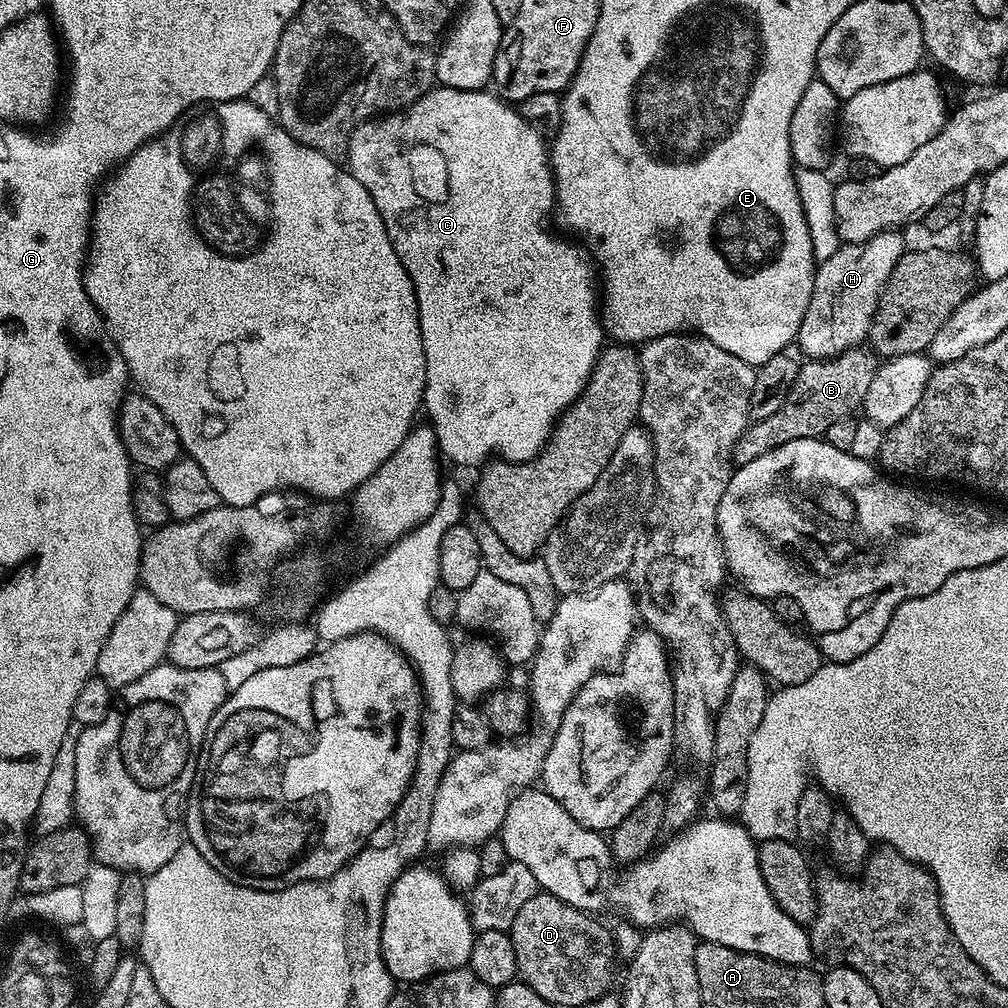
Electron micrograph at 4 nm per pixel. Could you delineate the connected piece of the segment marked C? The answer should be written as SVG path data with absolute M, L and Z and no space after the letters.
M433 86L409 108L364 121L353 130L348 140L347 171L358 178L358 182L366 186L366 194L374 198L374 206L378 206L378 214L386 226L386 234L412 280L412 290L416 294L422 350L426 354L422 408L425 413L428 411L427 423L436 434L436 447L440 449L443 459L453 460L464 468L471 464L483 465L489 458L511 460L514 464L534 459L548 445L557 420L584 392L596 359L606 344L602 312L598 307L598 284L594 279L594 264L589 253L584 250L579 252L570 241L559 240L550 229L544 228L548 215L551 217L556 207L556 182L552 179L546 136L544 140L543 134L536 128L539 127L525 120L511 103L501 100L491 91L471 92Z

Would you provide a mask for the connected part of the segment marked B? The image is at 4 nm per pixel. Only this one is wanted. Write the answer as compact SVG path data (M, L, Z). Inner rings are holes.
M857 346L846 349L842 355L834 356L831 360L805 359L790 394L786 394L786 402L782 402L782 406L778 410L774 410L774 414L770 414L770 418L762 418L749 423L742 438L738 438L736 449L732 452L733 461L737 465L754 462L754 458L762 458L762 454L770 454L770 450L778 450L778 446L786 446L786 442L794 442L798 438L823 437L834 422L841 421L847 416L855 417L864 407L866 389L869 388L870 378L874 378L878 367L877 361L872 361L863 352L864 350L863 347Z

